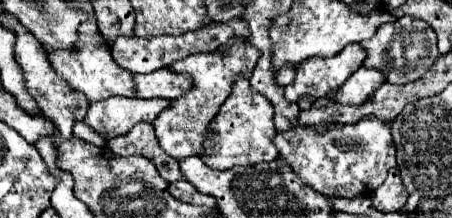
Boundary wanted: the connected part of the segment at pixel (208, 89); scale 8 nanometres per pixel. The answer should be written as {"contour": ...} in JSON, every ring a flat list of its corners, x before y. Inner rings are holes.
{"contour":[[241,38,241,40,235,40,233,46,225,50,225,54,221,54,221,50,209,52,209,54,193,54,169,66,173,72,189,74,193,78,193,90,177,100,171,100,171,106,163,110,153,122,157,140,169,156,181,160,187,156,205,154,203,142,209,132,209,122,217,116,217,110,221,108,225,98,229,98,229,90,233,90,233,78,241,74,243,78,249,80,249,74,253,74,253,66,257,64,259,56,261,52,255,46,251,46,251,42]]}

